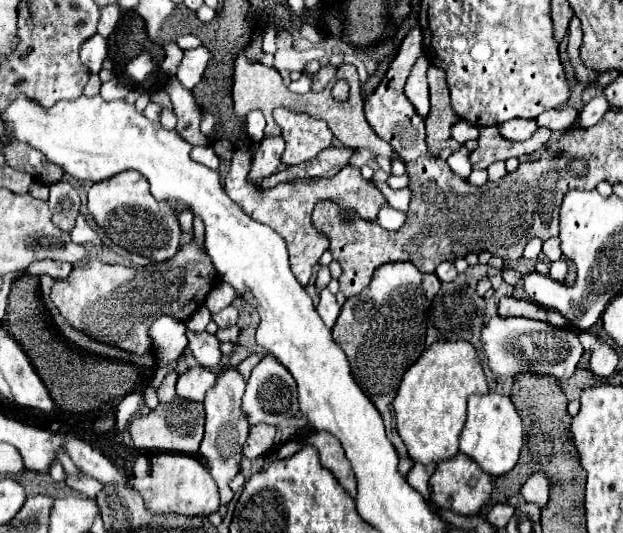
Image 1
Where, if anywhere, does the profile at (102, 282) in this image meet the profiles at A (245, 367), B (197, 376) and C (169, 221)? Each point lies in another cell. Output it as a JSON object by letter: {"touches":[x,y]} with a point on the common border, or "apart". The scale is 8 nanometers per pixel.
{"A":"apart","B":"apart","C":{"touches":[168,258]}}

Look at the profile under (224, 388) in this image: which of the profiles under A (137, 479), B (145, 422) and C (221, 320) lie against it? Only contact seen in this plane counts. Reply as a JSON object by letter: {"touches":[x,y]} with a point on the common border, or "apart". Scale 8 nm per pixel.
{"A":{"touches":[212,478]},"B":{"touches":[203,427]},"C":"apart"}

